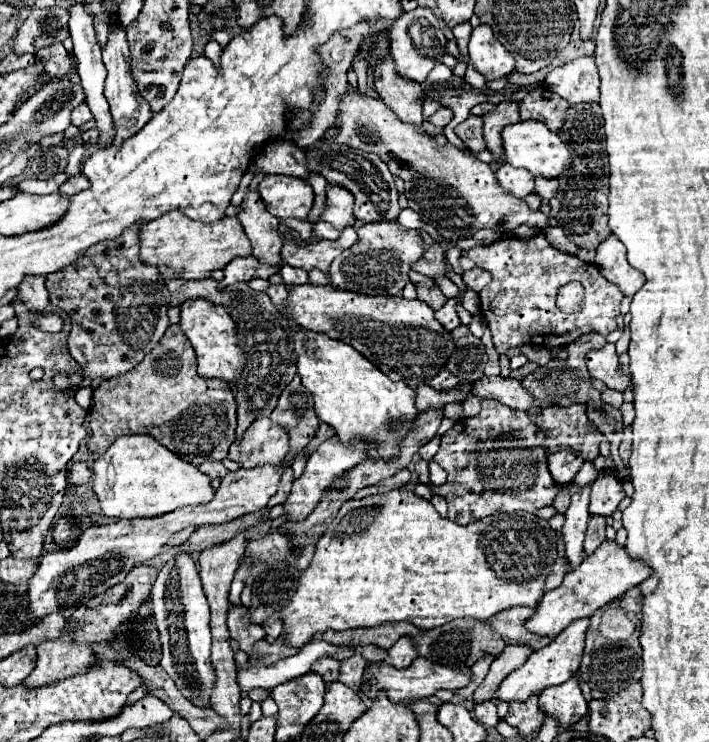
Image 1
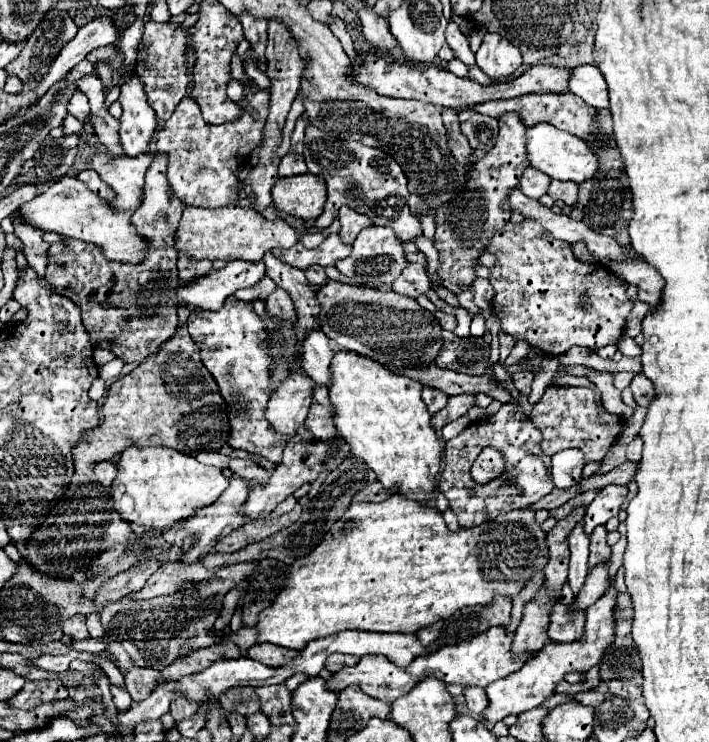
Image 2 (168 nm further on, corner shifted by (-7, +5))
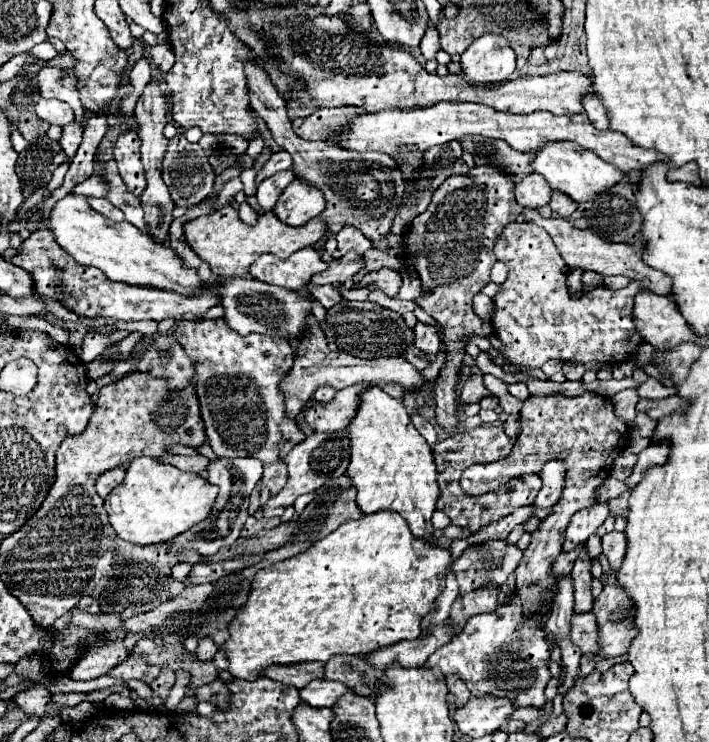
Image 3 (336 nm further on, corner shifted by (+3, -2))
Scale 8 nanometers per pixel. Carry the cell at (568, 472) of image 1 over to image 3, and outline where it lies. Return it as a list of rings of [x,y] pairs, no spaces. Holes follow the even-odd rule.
[[[550,460],[548,464],[544,464],[538,476],[542,480],[542,488],[532,504],[536,508],[552,508],[552,504],[556,504],[560,492],[564,490],[564,464],[556,464],[556,460]]]

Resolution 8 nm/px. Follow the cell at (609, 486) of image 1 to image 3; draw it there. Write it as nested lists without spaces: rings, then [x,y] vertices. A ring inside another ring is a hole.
[[[600,502],[576,512],[566,528],[566,540],[562,544],[562,550],[570,552],[578,544],[584,544],[588,536],[596,534],[596,530],[604,524],[606,518],[608,518],[608,504],[600,504]]]

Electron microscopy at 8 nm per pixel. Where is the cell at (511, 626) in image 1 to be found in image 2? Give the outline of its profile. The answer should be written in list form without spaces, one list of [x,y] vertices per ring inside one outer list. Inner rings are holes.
[[[558,601],[550,609],[548,637],[550,641],[572,641],[582,635],[584,613],[566,613],[566,607]]]

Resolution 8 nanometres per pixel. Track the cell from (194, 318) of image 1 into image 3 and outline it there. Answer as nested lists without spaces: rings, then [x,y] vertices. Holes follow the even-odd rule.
[[[222,318],[218,320],[204,320],[204,322],[190,322],[180,320],[174,332],[176,340],[184,346],[184,350],[196,360],[196,396],[200,400],[200,412],[206,426],[208,444],[216,456],[240,456],[240,458],[258,458],[264,464],[264,474],[260,480],[258,490],[268,488],[270,496],[276,496],[288,478],[288,470],[284,464],[284,456],[306,436],[298,428],[296,420],[286,416],[284,396],[278,388],[284,374],[292,368],[292,348],[284,344],[284,340],[274,342],[270,336],[236,336]]]

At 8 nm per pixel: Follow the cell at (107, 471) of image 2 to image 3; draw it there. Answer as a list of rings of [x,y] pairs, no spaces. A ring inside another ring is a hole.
[[[122,466],[110,470],[108,474],[104,472],[104,474],[96,480],[96,490],[98,490],[100,498],[106,498],[106,496],[108,496],[108,494],[110,494],[110,492],[124,480],[124,474],[126,474],[126,470],[124,470]]]

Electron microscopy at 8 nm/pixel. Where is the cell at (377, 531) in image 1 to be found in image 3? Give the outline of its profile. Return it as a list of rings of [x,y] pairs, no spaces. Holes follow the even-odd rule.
[[[380,510],[372,516],[350,520],[318,540],[306,552],[256,572],[250,596],[238,616],[228,624],[230,638],[222,646],[230,662],[230,674],[234,678],[256,680],[272,664],[290,666],[314,660],[328,662],[332,654],[366,656],[400,640],[414,640],[420,636],[420,620],[426,612],[436,608],[434,602],[444,590],[448,566],[460,584],[460,594],[464,594],[486,582],[496,582],[498,586],[504,584],[516,570],[520,556],[520,548],[506,544],[506,540],[492,540],[480,546],[470,546],[456,562],[452,562],[448,550],[414,538],[408,522],[398,512]]]

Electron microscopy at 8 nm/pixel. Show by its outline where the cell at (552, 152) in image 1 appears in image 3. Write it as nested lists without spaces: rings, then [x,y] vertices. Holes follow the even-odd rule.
[[[572,142],[546,144],[544,148],[538,150],[532,168],[534,168],[534,172],[544,176],[544,180],[550,184],[552,190],[558,190],[558,192],[570,196],[574,202],[594,200],[594,196],[610,190],[612,186],[616,186],[624,178],[622,170],[614,168],[612,164],[600,160],[590,150],[580,148],[578,144],[572,144]]]

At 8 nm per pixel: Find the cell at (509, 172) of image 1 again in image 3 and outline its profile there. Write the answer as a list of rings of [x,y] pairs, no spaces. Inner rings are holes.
[[[532,174],[532,176],[526,176],[524,180],[520,180],[516,184],[514,192],[516,192],[516,200],[520,202],[522,208],[534,208],[534,210],[546,206],[552,198],[552,188],[540,174]]]

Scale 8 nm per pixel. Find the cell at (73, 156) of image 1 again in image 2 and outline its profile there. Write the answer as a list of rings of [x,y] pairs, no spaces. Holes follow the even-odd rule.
[[[66,175],[62,177],[62,181],[52,183],[44,193],[20,205],[16,213],[22,219],[22,223],[32,225],[36,229],[54,231],[54,233],[60,233],[62,237],[72,237],[72,239],[94,243],[102,247],[102,253],[108,259],[116,259],[124,263],[138,263],[144,259],[146,241],[142,241],[142,237],[138,237],[138,233],[134,231],[134,225],[130,223],[132,213],[116,213],[114,209],[106,205],[104,199],[92,193],[76,177]]]

